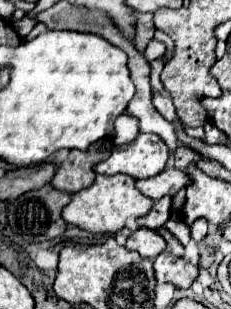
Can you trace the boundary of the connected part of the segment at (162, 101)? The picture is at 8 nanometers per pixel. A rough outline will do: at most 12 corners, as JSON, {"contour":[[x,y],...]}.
{"contour":[[154,94],[156,110],[168,122],[180,122],[168,94]]}

